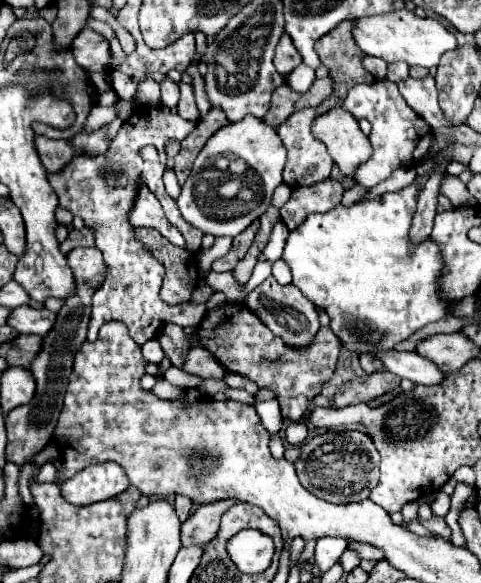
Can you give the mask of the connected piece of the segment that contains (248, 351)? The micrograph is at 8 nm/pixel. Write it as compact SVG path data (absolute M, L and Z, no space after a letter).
M222 303L208 311L196 327L194 339L202 349L210 351L226 371L254 381L260 389L266 387L274 391L284 417L290 421L302 419L312 399L322 391L322 385L332 379L340 353L340 341L332 335L330 327L320 327L316 339L306 349L286 345L264 323L260 323L246 303Z

